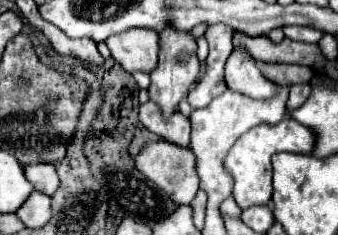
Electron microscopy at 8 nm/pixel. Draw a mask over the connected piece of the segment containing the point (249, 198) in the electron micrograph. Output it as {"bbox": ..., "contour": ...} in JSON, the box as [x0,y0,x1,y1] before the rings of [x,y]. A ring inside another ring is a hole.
{"bbox":[225,118,315,208],"contour":[[[283,118],[275,126],[255,126],[245,132],[229,150],[225,158],[225,166],[229,174],[235,178],[233,198],[241,208],[269,204],[273,186],[271,186],[271,156],[277,152],[295,152],[295,154],[309,154],[315,148],[315,132],[307,126],[299,124],[293,118]]]}

